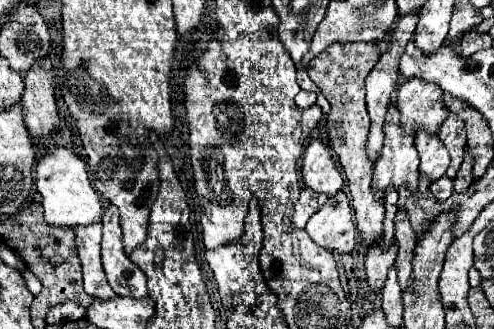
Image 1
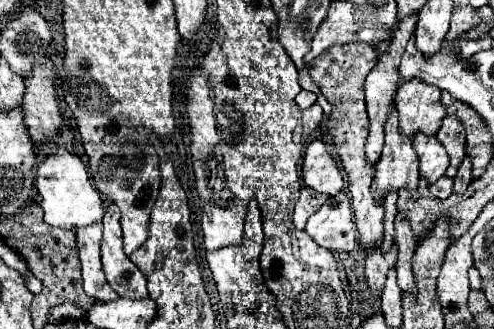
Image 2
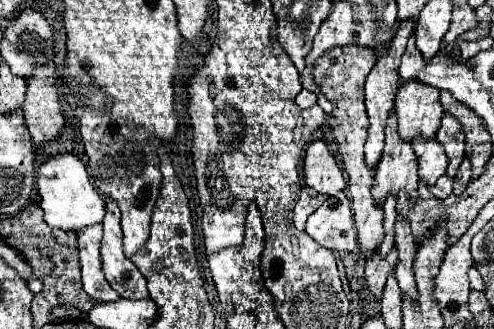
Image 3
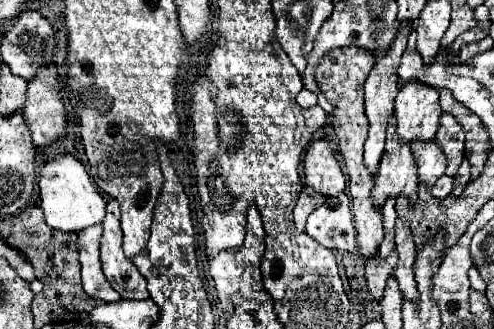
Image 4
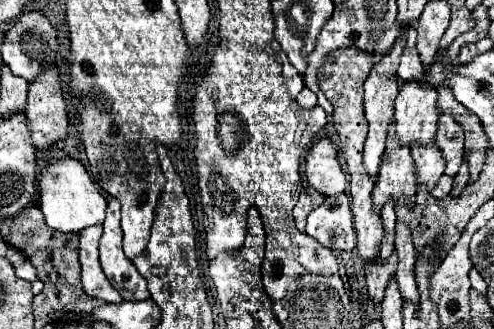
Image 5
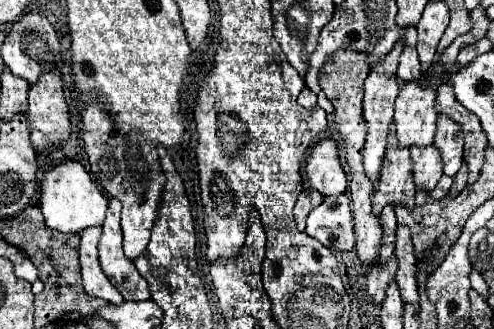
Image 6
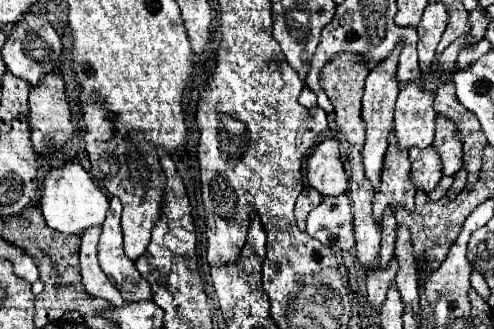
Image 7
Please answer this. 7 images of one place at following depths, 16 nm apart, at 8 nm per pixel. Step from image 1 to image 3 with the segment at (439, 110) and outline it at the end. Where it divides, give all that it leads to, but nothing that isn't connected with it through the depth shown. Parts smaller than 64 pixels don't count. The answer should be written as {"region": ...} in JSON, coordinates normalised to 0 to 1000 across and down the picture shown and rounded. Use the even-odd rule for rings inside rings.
{"region":[[[846,243],[818,249],[802,292],[802,353],[806,353],[806,407],[814,426],[858,419],[870,426],[891,383],[891,274]]]}

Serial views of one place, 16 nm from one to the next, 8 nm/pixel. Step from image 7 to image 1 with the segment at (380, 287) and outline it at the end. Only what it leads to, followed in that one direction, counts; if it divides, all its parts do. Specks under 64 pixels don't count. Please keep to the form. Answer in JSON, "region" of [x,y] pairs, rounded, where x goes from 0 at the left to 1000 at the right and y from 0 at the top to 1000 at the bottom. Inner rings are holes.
{"region":[[[794,736],[794,754],[785,760],[773,760],[769,742],[757,742],[741,772],[741,851],[761,888],[777,875],[781,833],[798,802],[802,802],[802,736]]]}

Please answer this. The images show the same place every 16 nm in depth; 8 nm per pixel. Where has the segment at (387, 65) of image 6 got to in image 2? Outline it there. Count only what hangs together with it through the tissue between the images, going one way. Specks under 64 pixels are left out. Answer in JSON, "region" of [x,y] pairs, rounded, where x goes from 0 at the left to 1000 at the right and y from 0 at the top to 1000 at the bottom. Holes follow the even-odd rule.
{"region":[[[842,49],[806,61],[806,79],[798,91],[798,109],[789,122],[785,152],[765,176],[761,201],[753,207],[753,219],[741,237],[741,334],[745,334],[745,359],[749,359],[749,401],[745,401],[745,426],[741,426],[741,486],[749,505],[761,498],[761,486],[769,480],[769,462],[777,450],[777,377],[785,359],[789,328],[798,322],[798,286],[806,274],[806,249],[810,249],[810,225],[806,225],[806,201],[810,201],[810,176],[822,152],[822,128],[830,122],[830,109],[838,103],[838,79],[842,79]]]}

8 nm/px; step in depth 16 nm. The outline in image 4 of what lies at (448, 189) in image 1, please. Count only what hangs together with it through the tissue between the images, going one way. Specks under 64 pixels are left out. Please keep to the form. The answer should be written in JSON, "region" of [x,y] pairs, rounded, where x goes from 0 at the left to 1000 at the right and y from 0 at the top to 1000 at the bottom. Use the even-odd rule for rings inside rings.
{"region":[[[895,535],[883,565],[870,578],[874,596],[887,596],[887,602],[903,602],[907,590],[915,584],[915,541],[911,535]]]}

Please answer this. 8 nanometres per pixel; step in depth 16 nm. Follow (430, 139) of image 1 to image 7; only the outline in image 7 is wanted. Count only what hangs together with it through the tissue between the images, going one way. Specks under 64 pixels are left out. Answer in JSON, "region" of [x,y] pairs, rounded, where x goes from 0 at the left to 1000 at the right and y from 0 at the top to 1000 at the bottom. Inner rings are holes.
{"region":[[[874,444],[862,456],[834,450],[830,498],[834,498],[830,547],[834,547],[838,571],[854,578],[862,590],[874,584],[895,541],[895,492],[891,492],[891,474],[883,468],[883,456]]]}

